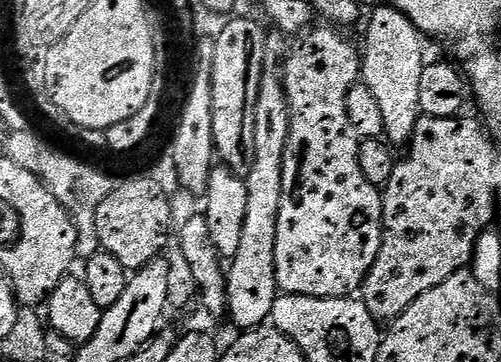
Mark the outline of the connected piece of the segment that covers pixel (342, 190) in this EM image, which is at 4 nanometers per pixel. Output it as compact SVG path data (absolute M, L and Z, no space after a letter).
M315 26L296 40L299 41L281 64L291 121L283 155L281 210L277 214L277 282L280 293L289 296L347 298L362 289L383 237L383 193L361 170L361 137L353 130L353 122L349 122L349 110L345 110L349 90L361 80L361 52L356 41L354 44L335 28Z

